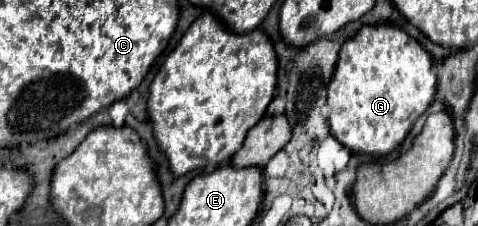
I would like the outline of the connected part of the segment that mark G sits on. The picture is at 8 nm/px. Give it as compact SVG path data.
M388 22L362 26L342 44L328 86L330 132L352 152L388 154L434 100L436 80L432 56L404 28Z

